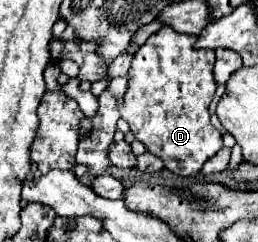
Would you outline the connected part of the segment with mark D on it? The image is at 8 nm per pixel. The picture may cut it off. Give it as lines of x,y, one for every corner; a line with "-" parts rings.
162,27
148,37
128,71
130,85
120,111
146,151
160,157
164,167
180,177
196,175
202,165
222,149
220,131
210,125
208,113
216,91
212,75
216,57
210,49
194,49
194,43
196,35
176,33
172,27

